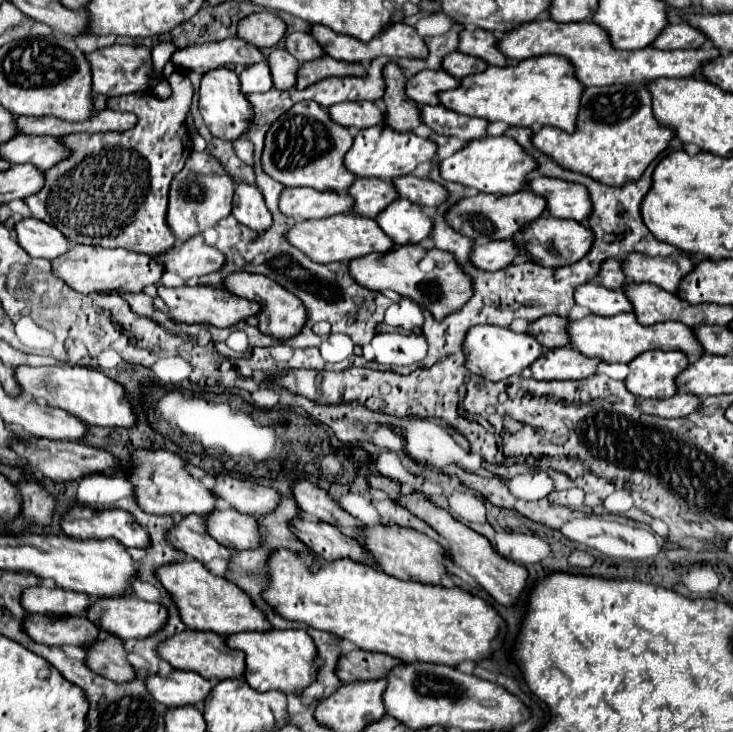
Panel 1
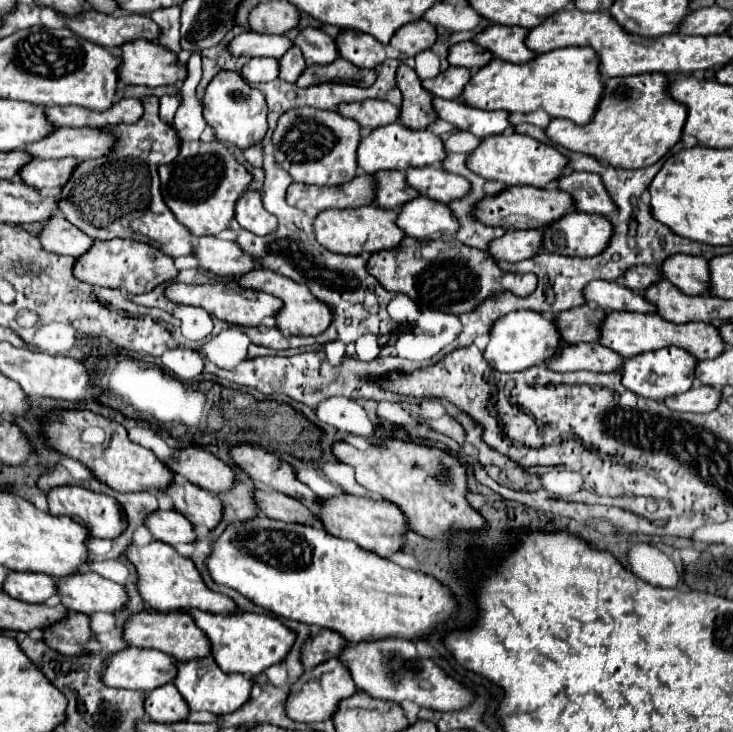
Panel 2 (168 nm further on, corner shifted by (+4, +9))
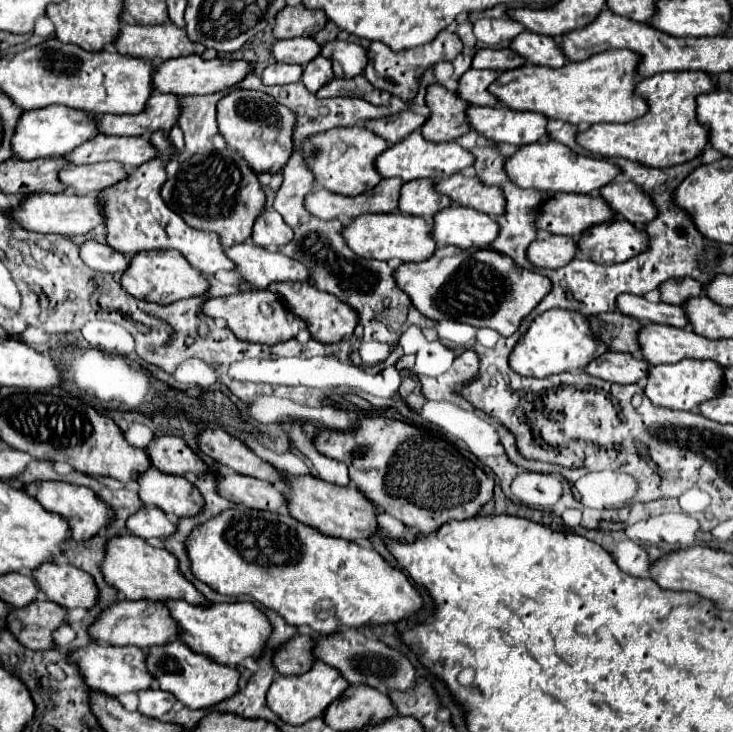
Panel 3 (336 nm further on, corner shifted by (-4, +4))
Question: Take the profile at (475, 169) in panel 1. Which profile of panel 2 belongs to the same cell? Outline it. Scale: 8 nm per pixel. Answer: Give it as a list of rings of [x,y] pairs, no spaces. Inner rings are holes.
[[[502,133],[486,137],[476,151],[468,157],[468,167],[488,181],[500,181],[508,187],[512,185],[534,185],[548,187],[556,183],[568,169],[568,159],[552,145],[540,143],[528,135]]]

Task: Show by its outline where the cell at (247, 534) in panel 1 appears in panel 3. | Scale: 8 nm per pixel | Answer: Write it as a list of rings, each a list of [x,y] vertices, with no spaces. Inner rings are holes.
[[[150,468],[136,480],[140,484],[140,498],[146,506],[164,510],[174,520],[198,516],[206,502],[200,490],[182,476],[166,476]]]

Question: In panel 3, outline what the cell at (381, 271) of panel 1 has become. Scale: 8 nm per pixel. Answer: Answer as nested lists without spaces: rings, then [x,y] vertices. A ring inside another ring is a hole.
[[[456,246],[436,248],[434,256],[424,262],[400,264],[394,272],[394,280],[426,318],[446,318],[478,328],[484,326],[502,336],[514,334],[520,320],[528,316],[552,288],[546,276],[518,268],[508,256],[496,250],[462,250]]]

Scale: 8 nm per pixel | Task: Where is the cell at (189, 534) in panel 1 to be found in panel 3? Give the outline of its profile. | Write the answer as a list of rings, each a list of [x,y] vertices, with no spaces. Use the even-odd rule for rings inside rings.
[[[144,506],[134,516],[130,516],[130,522],[126,522],[126,528],[130,534],[152,540],[152,538],[168,538],[176,532],[176,522],[166,516],[166,512],[158,508]]]

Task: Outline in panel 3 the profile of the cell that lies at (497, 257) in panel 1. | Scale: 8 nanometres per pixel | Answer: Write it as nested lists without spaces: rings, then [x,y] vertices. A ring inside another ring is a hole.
[[[544,236],[534,240],[528,250],[526,258],[536,268],[560,268],[566,266],[576,254],[576,240],[570,236]]]

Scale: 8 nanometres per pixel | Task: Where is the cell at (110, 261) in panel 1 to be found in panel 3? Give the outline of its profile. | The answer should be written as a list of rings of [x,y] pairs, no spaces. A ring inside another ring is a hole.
[[[144,250],[134,254],[128,268],[118,274],[118,284],[134,298],[156,304],[172,304],[182,298],[200,296],[208,290],[206,278],[192,268],[180,252],[174,250]]]

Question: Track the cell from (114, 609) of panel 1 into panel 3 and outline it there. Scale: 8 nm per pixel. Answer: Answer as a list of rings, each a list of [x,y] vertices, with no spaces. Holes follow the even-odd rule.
[[[42,564],[34,572],[42,592],[48,600],[60,604],[62,608],[94,608],[98,604],[100,590],[94,578],[70,564]]]

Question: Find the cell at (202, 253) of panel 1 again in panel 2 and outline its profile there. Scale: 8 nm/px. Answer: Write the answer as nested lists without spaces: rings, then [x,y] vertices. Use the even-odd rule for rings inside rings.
[[[200,237],[194,251],[204,269],[222,277],[242,277],[260,265],[260,261],[244,253],[238,243],[224,241],[220,237]]]

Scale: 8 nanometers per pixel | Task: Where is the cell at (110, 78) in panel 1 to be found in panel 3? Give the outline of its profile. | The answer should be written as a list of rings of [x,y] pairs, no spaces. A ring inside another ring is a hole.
[[[182,56],[174,60],[164,60],[156,66],[154,76],[152,76],[152,86],[154,90],[160,90],[164,94],[174,94],[174,96],[188,96],[188,94],[214,94],[226,88],[236,86],[246,74],[250,74],[250,64],[242,60],[202,60],[200,56]]]

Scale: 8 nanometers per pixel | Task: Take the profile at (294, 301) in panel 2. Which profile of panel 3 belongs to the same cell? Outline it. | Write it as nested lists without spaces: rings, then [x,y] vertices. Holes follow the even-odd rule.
[[[274,282],[270,284],[266,290],[278,294],[282,300],[286,300],[286,304],[290,306],[290,310],[302,318],[308,326],[308,332],[312,334],[314,340],[318,342],[326,342],[326,344],[332,344],[332,342],[338,342],[346,336],[350,336],[358,324],[358,314],[354,308],[350,308],[348,304],[340,302],[336,296],[328,294],[328,292],[320,292],[316,290],[312,284],[308,282]]]

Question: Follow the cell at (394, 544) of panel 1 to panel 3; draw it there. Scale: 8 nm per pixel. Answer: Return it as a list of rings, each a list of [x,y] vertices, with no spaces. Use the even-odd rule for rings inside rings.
[[[286,476],[286,490],[290,490],[290,498],[288,498],[290,516],[300,520],[302,524],[320,530],[326,536],[356,542],[356,540],[372,538],[378,530],[378,522],[376,522],[378,508],[372,504],[372,500],[366,500],[366,496],[356,488],[334,486],[314,476],[300,476],[300,478]]]

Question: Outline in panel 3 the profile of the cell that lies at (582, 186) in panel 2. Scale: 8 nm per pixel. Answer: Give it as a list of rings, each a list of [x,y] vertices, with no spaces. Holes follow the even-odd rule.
[[[616,180],[598,190],[598,196],[624,220],[646,226],[654,216],[656,208],[650,204],[650,196],[642,192],[634,182]]]

